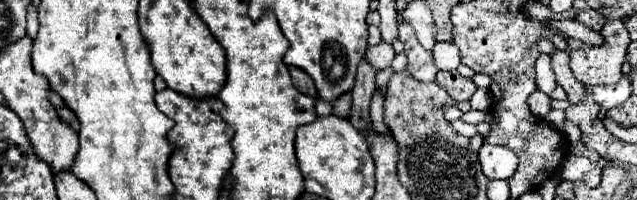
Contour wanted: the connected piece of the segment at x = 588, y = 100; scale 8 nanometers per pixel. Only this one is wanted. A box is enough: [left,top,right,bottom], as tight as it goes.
[566,91,600,123]

